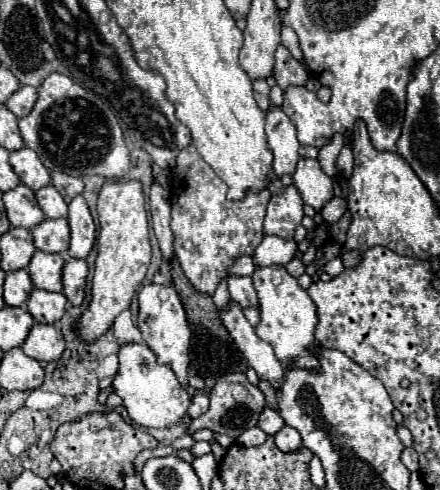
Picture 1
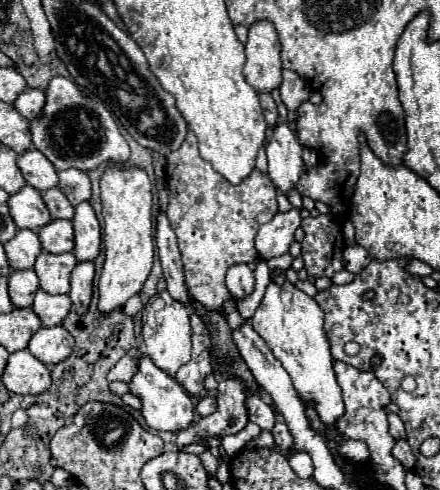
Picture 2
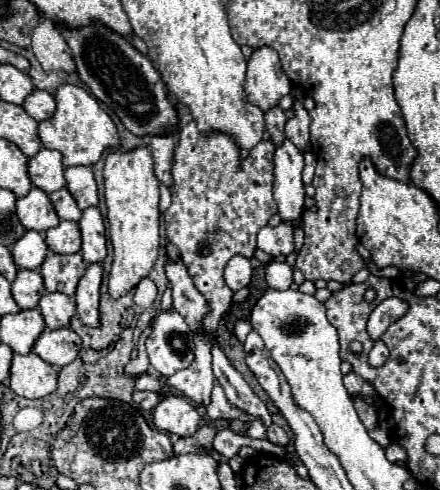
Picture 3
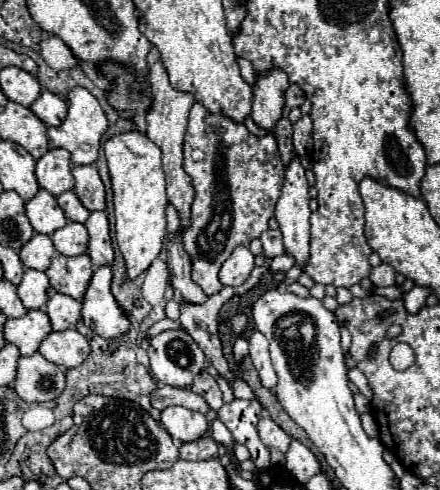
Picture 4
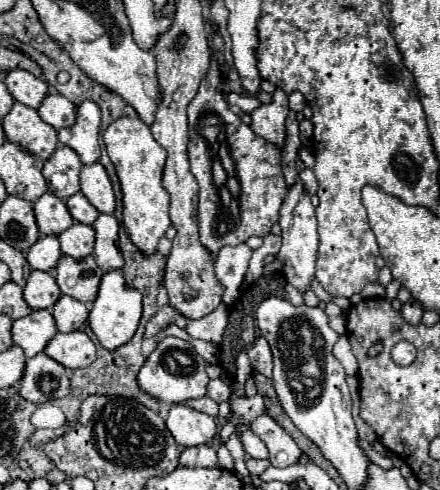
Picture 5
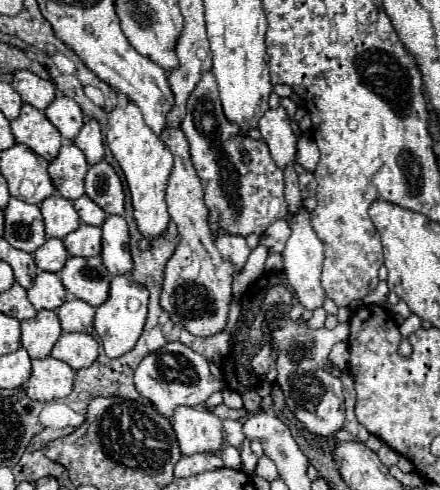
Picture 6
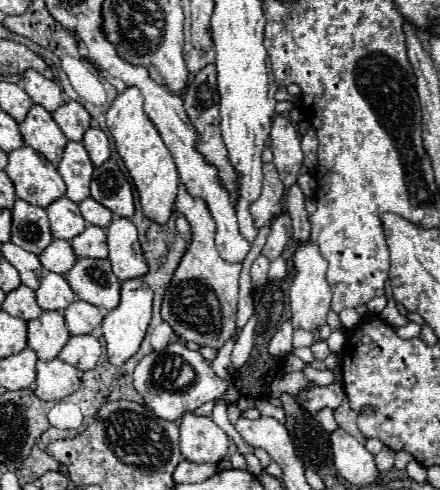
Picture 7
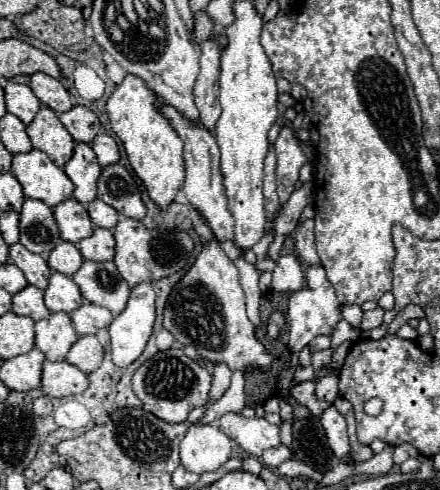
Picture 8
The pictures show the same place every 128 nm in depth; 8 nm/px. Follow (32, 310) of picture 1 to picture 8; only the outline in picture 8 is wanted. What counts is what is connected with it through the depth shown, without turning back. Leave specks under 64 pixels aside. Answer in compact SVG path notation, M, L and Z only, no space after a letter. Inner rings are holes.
M82 304L80 308L76 308L72 314L70 314L70 320L76 328L76 334L78 336L84 336L84 334L96 334L100 328L106 328L110 322L112 322L112 312L108 312L106 308L102 306L96 306L96 304Z

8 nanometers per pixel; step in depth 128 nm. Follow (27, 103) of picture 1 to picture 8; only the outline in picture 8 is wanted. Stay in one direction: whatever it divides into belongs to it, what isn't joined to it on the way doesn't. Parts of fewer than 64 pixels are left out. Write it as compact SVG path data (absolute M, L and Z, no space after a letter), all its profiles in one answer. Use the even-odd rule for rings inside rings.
M74 106L72 110L62 112L58 118L76 142L90 144L94 136L102 130L98 116L86 106Z

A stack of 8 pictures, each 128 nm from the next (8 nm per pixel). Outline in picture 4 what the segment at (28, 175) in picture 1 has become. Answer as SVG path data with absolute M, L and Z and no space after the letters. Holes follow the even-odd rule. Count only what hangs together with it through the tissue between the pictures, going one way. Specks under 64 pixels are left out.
M50 148L36 162L36 178L40 188L48 190L52 196L58 196L74 188L74 176L70 172L70 152L62 148Z

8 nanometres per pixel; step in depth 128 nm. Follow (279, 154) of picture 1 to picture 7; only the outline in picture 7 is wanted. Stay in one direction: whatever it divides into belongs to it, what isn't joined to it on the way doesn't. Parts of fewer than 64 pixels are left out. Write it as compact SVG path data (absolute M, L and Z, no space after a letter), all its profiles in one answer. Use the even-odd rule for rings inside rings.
M306 240L300 242L294 250L292 256L294 262L294 278L290 284L290 308L292 308L292 324L294 328L304 328L304 330L314 330L318 326L326 324L326 312L330 310L330 300L332 300L332 290L326 282L326 268L328 262L320 254L316 242Z

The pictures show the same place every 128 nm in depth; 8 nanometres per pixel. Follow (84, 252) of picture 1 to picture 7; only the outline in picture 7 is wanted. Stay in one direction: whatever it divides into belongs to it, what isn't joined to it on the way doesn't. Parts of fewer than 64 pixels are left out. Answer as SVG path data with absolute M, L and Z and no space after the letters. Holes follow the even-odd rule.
M114 218L106 228L106 234L112 272L120 280L144 276L144 272L148 272L148 266L144 264L144 256L138 244L136 226L128 218Z

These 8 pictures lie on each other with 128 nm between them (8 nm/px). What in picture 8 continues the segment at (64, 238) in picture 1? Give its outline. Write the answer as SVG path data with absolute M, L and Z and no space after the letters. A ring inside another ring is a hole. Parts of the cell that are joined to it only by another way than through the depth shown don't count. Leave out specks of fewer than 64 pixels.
M94 228L94 234L80 240L76 246L84 260L104 262L114 258L114 236L112 230L106 228Z

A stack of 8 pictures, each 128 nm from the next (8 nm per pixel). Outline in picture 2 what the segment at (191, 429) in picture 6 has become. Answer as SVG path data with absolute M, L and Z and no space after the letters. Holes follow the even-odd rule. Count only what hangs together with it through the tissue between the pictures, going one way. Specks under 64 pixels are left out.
M130 348L128 356L138 362L138 372L132 376L128 386L130 386L130 394L134 394L142 400L140 412L142 412L146 424L152 430L168 430L168 432L188 428L194 420L194 402L188 396L188 392L172 376L168 376L164 370L154 366L154 362L146 354L142 354L138 348Z

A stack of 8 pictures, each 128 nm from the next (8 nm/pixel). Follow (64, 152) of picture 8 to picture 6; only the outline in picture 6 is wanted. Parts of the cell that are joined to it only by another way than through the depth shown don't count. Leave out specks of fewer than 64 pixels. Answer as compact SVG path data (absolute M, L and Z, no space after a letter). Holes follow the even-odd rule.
M24 104L20 116L10 122L16 142L28 146L48 162L58 156L60 150L60 132L44 116L42 110L36 110L30 104Z

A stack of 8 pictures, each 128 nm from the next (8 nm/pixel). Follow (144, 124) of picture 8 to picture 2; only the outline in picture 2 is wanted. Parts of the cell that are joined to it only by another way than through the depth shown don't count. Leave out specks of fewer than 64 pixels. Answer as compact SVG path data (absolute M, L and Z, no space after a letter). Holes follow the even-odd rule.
M108 168L100 178L102 216L104 216L104 250L106 260L98 280L98 312L110 314L126 304L144 286L152 260L154 260L154 238L152 238L152 184L140 168Z

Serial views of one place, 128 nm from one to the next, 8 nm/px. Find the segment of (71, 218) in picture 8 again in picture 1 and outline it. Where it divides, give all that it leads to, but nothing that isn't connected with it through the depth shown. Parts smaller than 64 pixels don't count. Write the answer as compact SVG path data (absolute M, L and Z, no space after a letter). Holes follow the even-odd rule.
M18 184L16 188L4 192L4 206L12 226L34 228L44 220L44 214L36 204L34 192L24 184Z

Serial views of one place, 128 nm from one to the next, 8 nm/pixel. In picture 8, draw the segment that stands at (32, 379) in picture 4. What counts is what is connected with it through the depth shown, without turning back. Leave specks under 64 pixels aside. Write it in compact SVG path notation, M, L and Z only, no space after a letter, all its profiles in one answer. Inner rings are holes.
M44 362L42 368L42 392L48 398L66 398L80 394L88 388L88 376L76 366L64 362Z

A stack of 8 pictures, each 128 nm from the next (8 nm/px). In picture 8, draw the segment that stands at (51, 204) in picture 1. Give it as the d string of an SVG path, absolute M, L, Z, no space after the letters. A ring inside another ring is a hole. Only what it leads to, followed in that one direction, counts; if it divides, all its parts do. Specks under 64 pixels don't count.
M92 200L86 208L88 208L88 216L94 222L94 226L112 230L118 224L118 212L112 206L104 204L102 200Z

